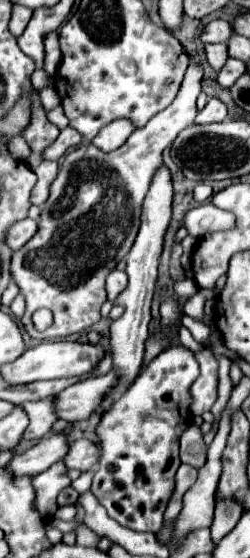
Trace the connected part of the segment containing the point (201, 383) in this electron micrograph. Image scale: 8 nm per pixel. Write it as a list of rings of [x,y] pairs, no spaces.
[[[201,350],[195,354],[199,366],[201,366],[201,374],[199,378],[193,382],[191,386],[191,396],[193,396],[193,404],[191,404],[191,412],[195,416],[201,416],[203,412],[209,412],[211,406],[217,400],[217,372],[219,372],[219,362],[213,356],[211,350]]]

